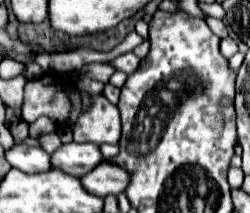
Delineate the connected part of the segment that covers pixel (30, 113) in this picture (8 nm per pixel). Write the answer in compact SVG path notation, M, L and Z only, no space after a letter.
M43 78L43 80L27 82L21 118L31 124L39 116L45 114L63 126L63 122L67 120L69 110L71 110L65 88L67 86L59 84L55 78Z

